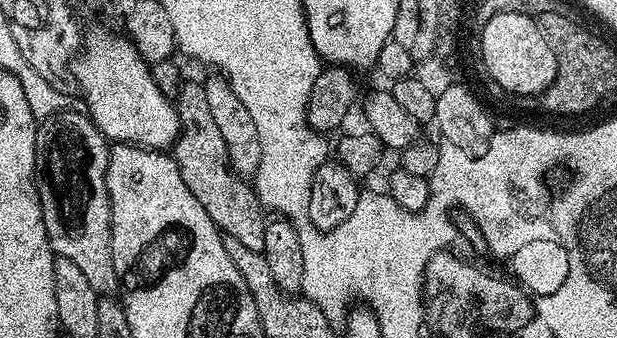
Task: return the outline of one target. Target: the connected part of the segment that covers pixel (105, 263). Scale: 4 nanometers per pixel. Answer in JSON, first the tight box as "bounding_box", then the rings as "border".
{"bounding_box":[33,110,119,297],"border":[[[84,110],[57,111],[37,124],[33,174],[37,180],[37,191],[41,195],[41,212],[43,213],[43,225],[47,229],[49,248],[53,250],[56,258],[72,261],[81,270],[84,279],[91,284],[91,289],[95,289],[101,297],[112,296],[119,287],[111,253],[113,222],[107,193],[109,148],[110,144],[105,136],[101,134]]]}

